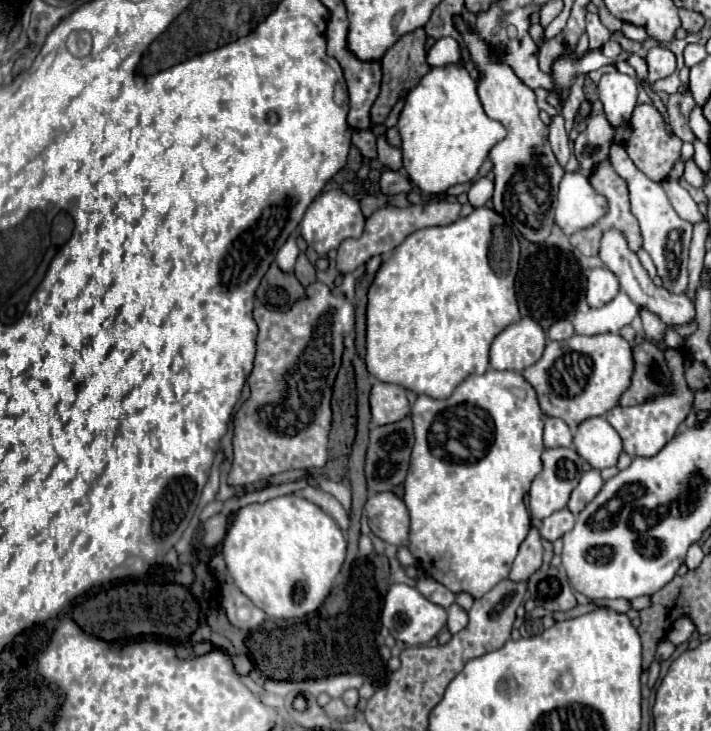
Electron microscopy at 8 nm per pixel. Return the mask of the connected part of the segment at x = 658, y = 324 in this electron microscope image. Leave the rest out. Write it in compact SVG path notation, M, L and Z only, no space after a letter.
M640 308L640 318L642 318L642 322L644 322L644 332L646 332L646 336L648 336L650 340L662 342L662 334L664 334L664 330L666 330L664 322L662 322L656 314L652 314L650 310L646 310L646 308Z

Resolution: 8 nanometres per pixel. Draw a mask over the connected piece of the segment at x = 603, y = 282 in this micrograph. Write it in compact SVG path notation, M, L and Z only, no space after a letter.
M604 266L590 270L586 298L588 298L588 304L592 308L598 308L598 306L608 304L618 292L620 292L620 284L618 284L616 274L612 274Z

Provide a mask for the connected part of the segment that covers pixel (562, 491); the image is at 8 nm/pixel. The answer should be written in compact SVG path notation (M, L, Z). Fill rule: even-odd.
M548 448L542 454L542 462L544 462L544 468L534 478L530 494L528 494L530 496L530 512L538 520L544 520L546 516L566 508L572 490L576 488L576 484L580 482L580 476L584 474L582 458L576 454L574 448Z

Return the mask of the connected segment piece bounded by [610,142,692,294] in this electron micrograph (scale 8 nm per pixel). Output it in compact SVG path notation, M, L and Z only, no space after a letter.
M620 142L612 144L610 162L612 162L616 174L620 174L620 178L626 180L632 214L638 218L642 238L644 238L642 246L652 256L656 268L658 268L658 276L664 280L664 288L674 292L674 294L684 294L686 288L688 288L686 262L688 262L688 246L690 246L690 240L692 240L692 224L682 220L676 214L676 210L668 202L660 182L652 182L644 172L640 172L636 168L636 164L628 158L628 152L626 152L624 144L620 144Z

